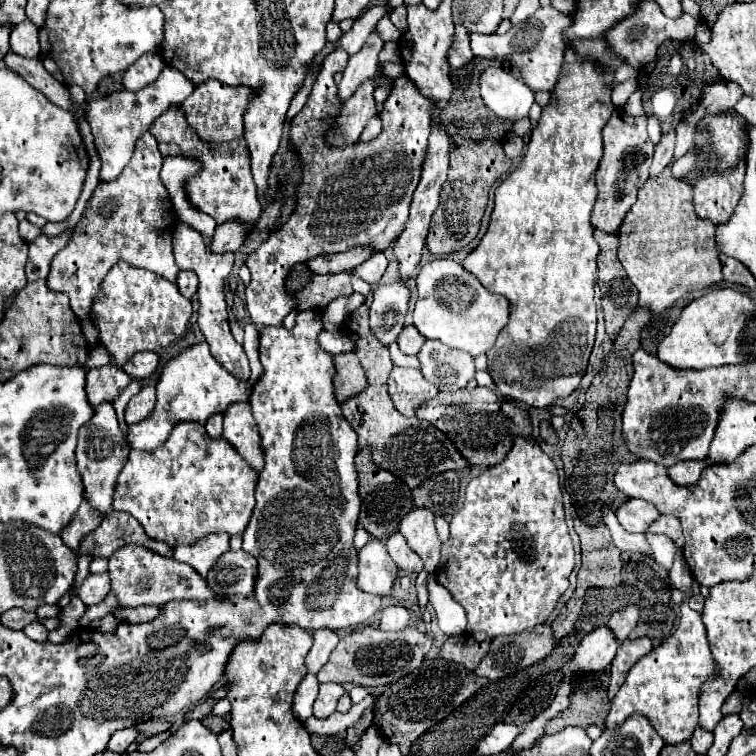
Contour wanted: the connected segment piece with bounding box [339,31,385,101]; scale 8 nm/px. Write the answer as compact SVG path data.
M371 31L367 43L361 47L359 53L349 57L349 65L343 71L343 79L339 83L339 99L345 101L353 91L357 89L359 83L365 79L371 79L377 75L377 53L383 49L385 41L379 37L377 31Z

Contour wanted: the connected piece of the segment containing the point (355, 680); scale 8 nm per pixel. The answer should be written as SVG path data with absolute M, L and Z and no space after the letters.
M365 627L345 635L333 655L317 673L319 683L333 681L339 685L361 685L361 687L379 687L395 683L397 679L405 677L413 669L421 665L425 655L429 653L433 639L427 633L417 631L415 627L405 627L395 633L385 633L373 627Z

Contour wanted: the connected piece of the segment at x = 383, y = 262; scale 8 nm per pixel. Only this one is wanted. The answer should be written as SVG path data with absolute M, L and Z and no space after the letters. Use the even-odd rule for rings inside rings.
M377 253L377 255L373 255L373 259L367 259L361 267L357 267L357 271L353 271L353 273L359 279L367 281L369 285L373 285L373 283L379 283L379 279L385 273L385 269L387 269L387 259L385 259L383 253Z

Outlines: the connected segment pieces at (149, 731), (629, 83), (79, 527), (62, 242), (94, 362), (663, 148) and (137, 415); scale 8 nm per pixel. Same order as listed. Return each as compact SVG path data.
M147 721L147 723L141 723L137 725L139 731L143 731L143 737L149 737L149 735L157 735L157 733L163 733L163 731L169 731L171 729L171 723L169 721Z
M627 80L615 86L611 94L612 103L617 108L624 106L637 87L638 83L635 80Z
M83 499L81 507L77 509L77 512L73 515L73 519L69 521L69 525L61 531L63 543L71 548L77 556L82 538L95 530L101 520L102 517L89 505L89 501Z
M67 229L67 231L63 231L61 235L55 235L55 237L39 235L35 241L29 243L29 259L27 259L27 265L25 265L27 281L45 279L49 275L51 259L69 243L71 233L73 233L73 229Z
M95 345L95 347L91 349L91 357L89 357L87 369L91 369L91 367L101 367L101 365L107 365L107 361L105 361L105 347L103 347L103 345Z
M669 129L663 133L661 141L655 145L655 155L653 155L653 163L651 163L651 177L657 177L667 163L673 159L673 149L675 149L675 131Z
M149 381L127 405L125 409L125 423L133 425L143 421L155 407L155 381Z

